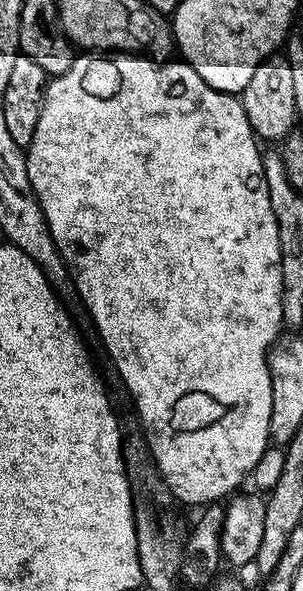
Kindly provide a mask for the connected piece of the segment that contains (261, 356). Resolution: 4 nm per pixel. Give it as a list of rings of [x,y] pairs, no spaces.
[[[92,51],[87,55],[77,56],[76,62],[70,67],[70,71],[66,71],[61,77],[51,78],[44,89],[42,111],[38,115],[38,127],[34,127],[34,139],[26,147],[26,156],[28,158],[28,174],[30,175],[32,190],[42,207],[50,235],[54,239],[58,251],[64,256],[64,261],[74,278],[75,292],[80,292],[80,297],[84,300],[84,305],[88,308],[88,313],[92,316],[97,331],[100,332],[100,341],[104,344],[109,359],[116,364],[116,373],[124,380],[124,385],[128,388],[133,403],[136,404],[136,413],[140,416],[141,423],[144,424],[142,435],[148,441],[148,446],[152,452],[155,472],[157,474],[160,472],[165,487],[182,504],[203,507],[223,502],[229,495],[235,494],[239,490],[236,488],[244,480],[246,482],[249,480],[255,465],[270,449],[268,432],[270,431],[270,399],[272,398],[272,392],[270,391],[268,351],[272,348],[276,338],[280,336],[284,325],[284,316],[282,315],[282,251],[278,247],[278,219],[274,219],[274,207],[270,207],[270,191],[266,187],[266,179],[264,178],[262,149],[259,149],[261,146],[258,144],[256,132],[250,127],[250,119],[246,119],[243,100],[239,96],[223,93],[214,87],[210,87],[210,83],[206,83],[206,79],[202,79],[202,75],[198,75],[198,71],[194,71],[194,67],[190,67],[187,61],[183,59],[172,60],[164,59],[159,61],[148,55],[121,53],[119,51],[109,53]]]

